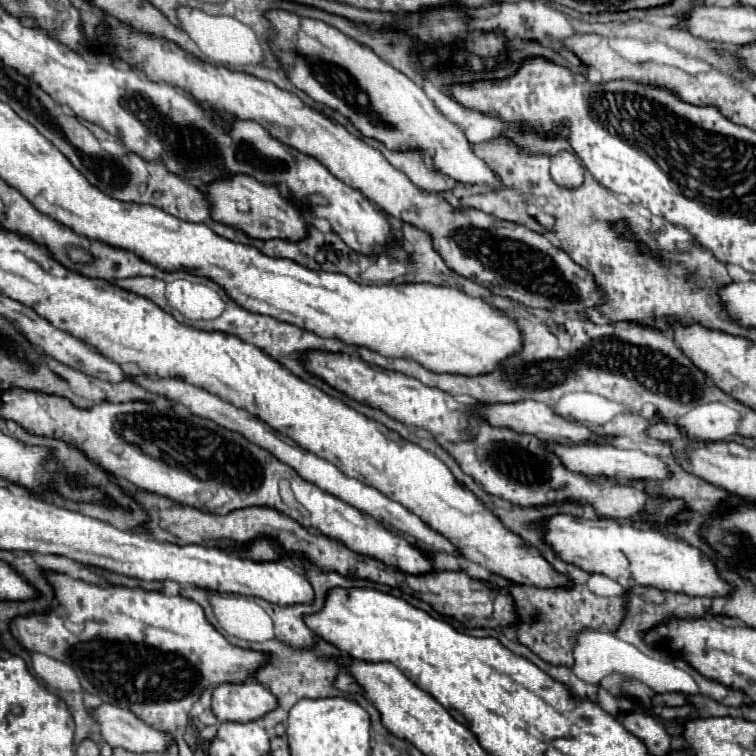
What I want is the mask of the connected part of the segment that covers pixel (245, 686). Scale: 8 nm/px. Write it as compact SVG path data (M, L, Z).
M258 681L252 683L224 683L212 691L212 711L218 721L248 723L264 717L278 707L278 699Z

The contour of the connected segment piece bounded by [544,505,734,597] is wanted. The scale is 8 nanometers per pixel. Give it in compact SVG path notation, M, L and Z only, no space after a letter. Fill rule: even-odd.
M591 505L585 509L583 517L588 518L554 515L544 519L544 539L548 545L552 545L560 559L574 563L588 573L606 575L618 581L624 589L650 585L690 597L726 597L734 589L726 579L720 577L716 563L686 541L666 537L662 531L648 525L638 525L636 529L628 519L605 519ZM595 518L599 519L588 521Z

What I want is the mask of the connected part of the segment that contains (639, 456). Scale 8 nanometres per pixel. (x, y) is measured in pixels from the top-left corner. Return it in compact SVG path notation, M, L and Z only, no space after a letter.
M550 443L552 451L560 455L560 461L564 467L570 471L582 473L582 475L606 475L618 481L640 481L640 479L654 479L654 481L666 481L670 479L670 469L664 461L658 457L650 457L642 451L626 451L626 449L616 449L616 447L606 447L606 445L588 445L588 447L560 447L556 443Z

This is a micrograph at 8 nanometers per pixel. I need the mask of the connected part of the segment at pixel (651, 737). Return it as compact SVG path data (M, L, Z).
M624 711L620 719L626 731L644 739L652 755L664 755L664 751L672 751L670 735L664 731L664 727L656 721L654 715L646 711Z

